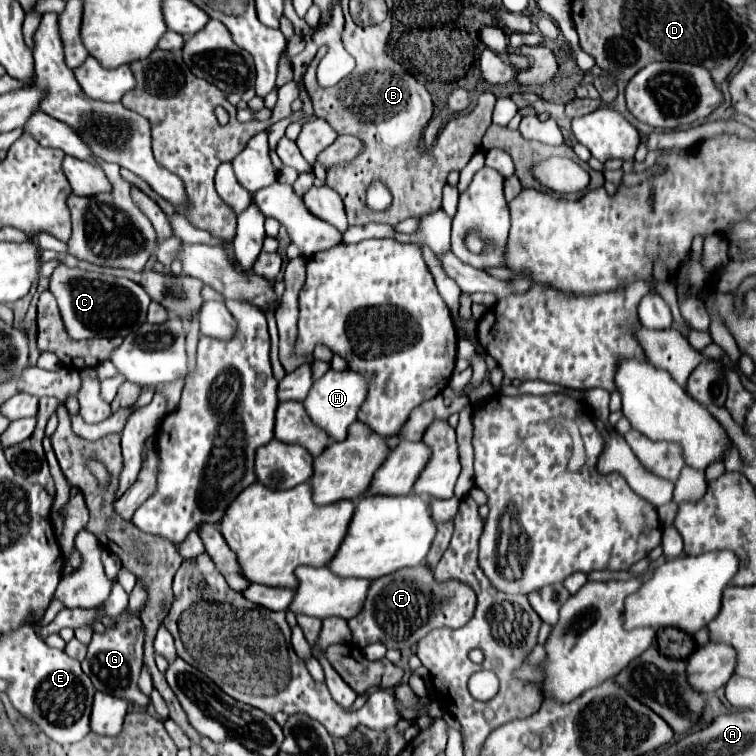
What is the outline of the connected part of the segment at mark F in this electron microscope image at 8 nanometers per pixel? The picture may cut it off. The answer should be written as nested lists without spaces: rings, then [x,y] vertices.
[[[426,562],[406,570],[396,570],[396,574],[386,574],[370,582],[364,608],[358,616],[348,620],[352,630],[352,642],[360,648],[382,642],[386,648],[406,650],[416,646],[430,630],[436,628],[460,628],[464,626],[476,608],[476,594],[464,582],[436,582],[432,570]]]

